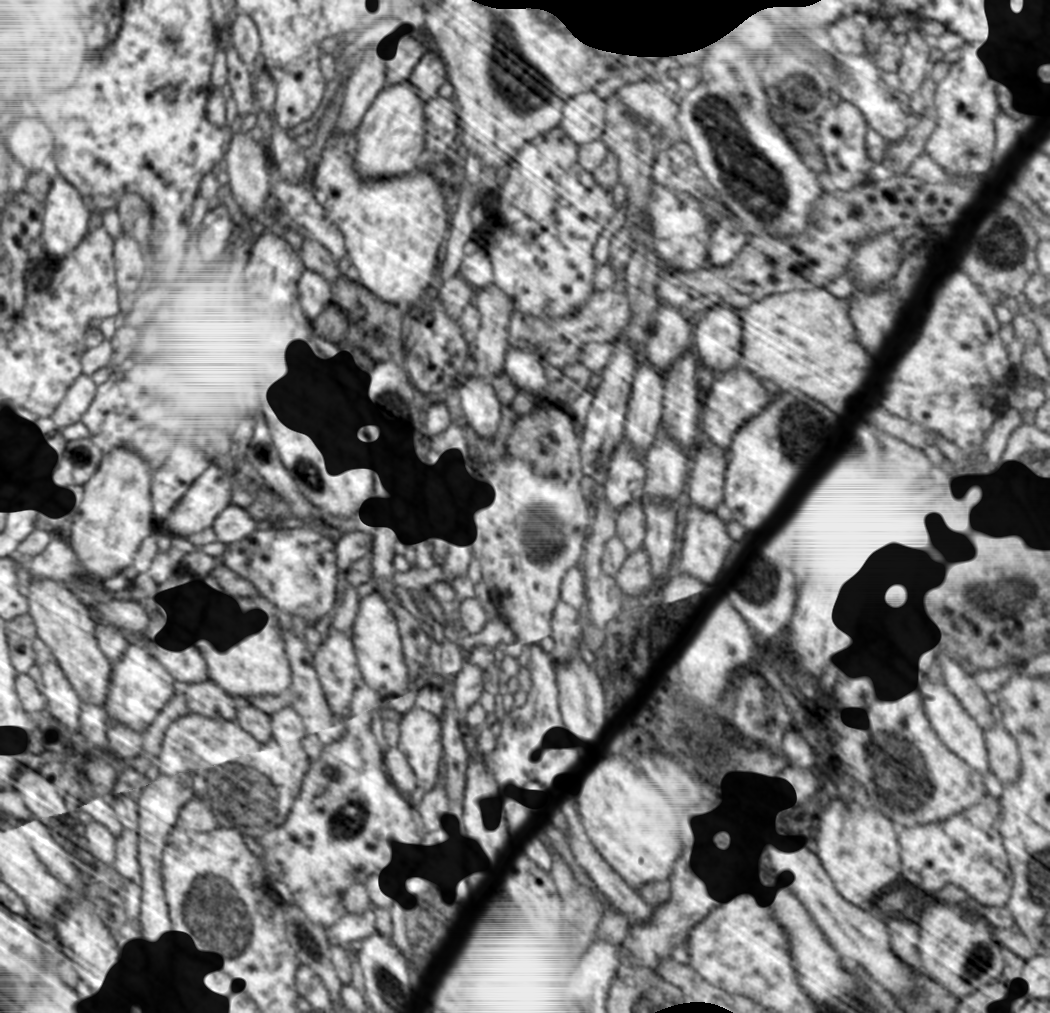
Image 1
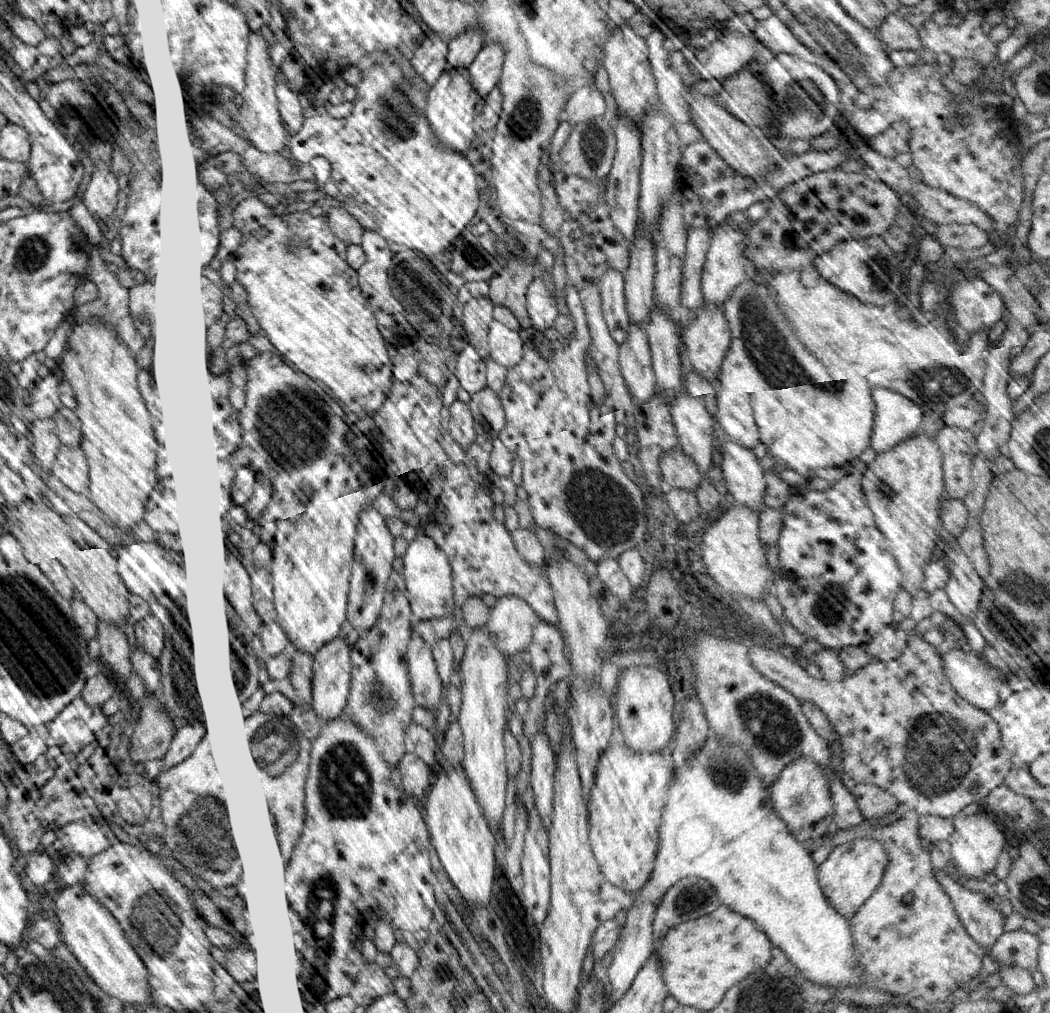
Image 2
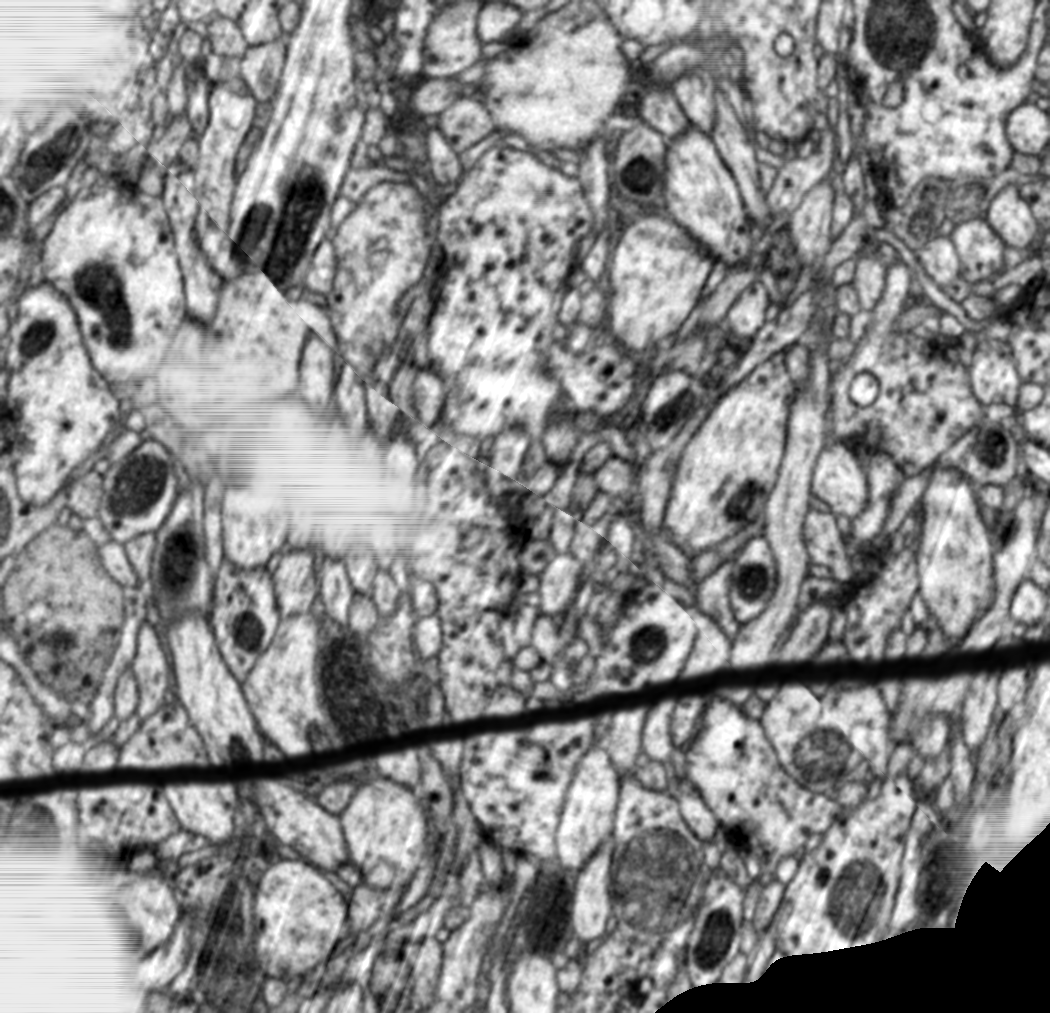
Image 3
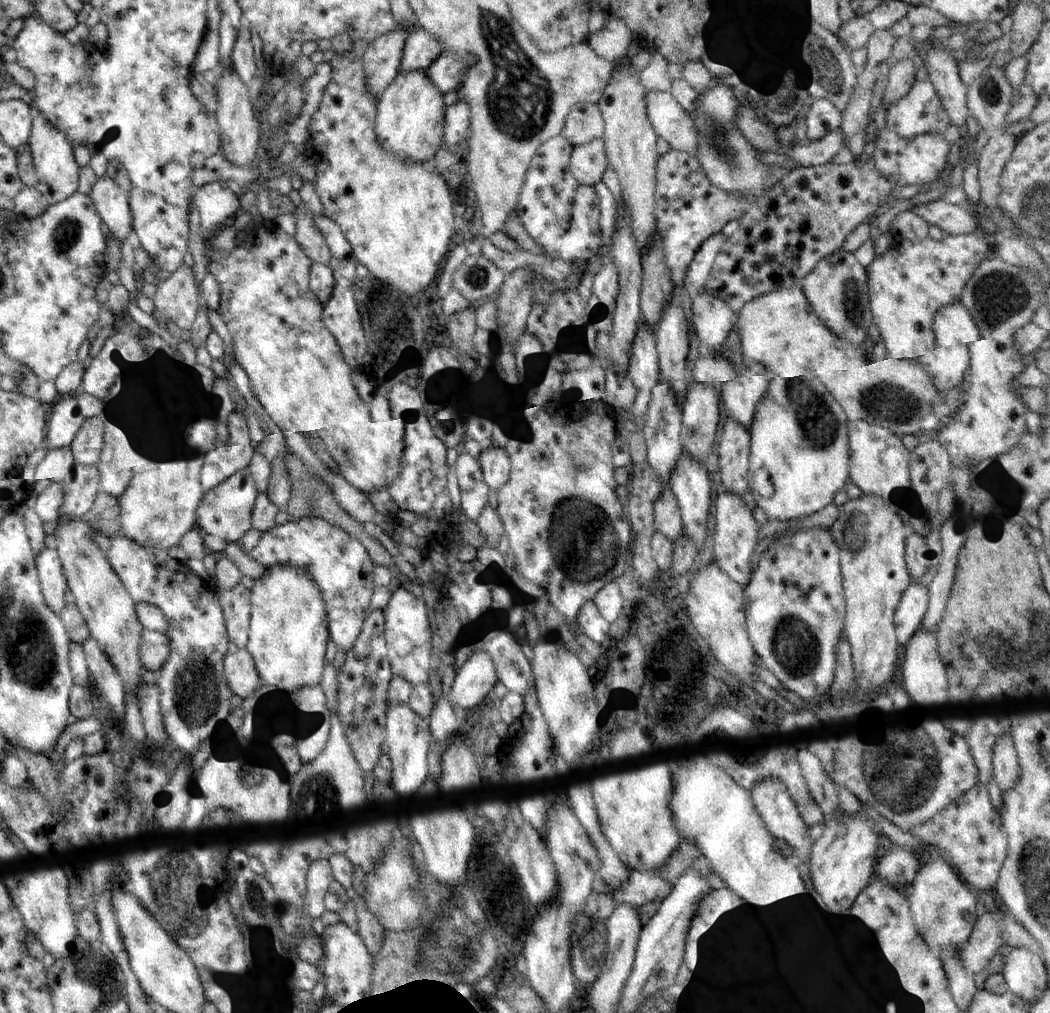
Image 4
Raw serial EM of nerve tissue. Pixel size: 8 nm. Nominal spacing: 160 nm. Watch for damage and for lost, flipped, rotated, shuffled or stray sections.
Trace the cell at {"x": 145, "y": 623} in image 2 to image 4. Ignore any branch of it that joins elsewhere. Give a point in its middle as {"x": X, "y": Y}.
{"x": 154, "y": 651}

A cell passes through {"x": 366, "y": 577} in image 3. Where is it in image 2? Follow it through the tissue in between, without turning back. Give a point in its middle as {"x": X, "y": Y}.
{"x": 680, "y": 472}

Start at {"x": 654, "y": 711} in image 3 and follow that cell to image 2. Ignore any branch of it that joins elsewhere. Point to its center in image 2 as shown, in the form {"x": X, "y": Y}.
{"x": 425, "y": 682}

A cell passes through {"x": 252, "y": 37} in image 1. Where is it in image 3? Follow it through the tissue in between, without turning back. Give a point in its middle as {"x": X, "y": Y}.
{"x": 829, "y": 14}

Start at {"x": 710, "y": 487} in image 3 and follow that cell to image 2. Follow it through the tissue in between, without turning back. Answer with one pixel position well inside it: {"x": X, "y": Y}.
{"x": 305, "y": 291}

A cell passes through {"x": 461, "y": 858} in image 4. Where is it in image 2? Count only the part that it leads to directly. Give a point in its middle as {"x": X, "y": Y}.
{"x": 467, "y": 847}

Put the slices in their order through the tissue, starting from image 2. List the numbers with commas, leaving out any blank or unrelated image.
2, 4, 1, 3

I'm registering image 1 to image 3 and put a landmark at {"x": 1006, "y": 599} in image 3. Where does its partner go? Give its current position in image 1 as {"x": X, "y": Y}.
{"x": 46, "y": 571}

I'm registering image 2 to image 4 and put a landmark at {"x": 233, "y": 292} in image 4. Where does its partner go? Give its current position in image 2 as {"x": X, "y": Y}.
{"x": 258, "y": 276}

